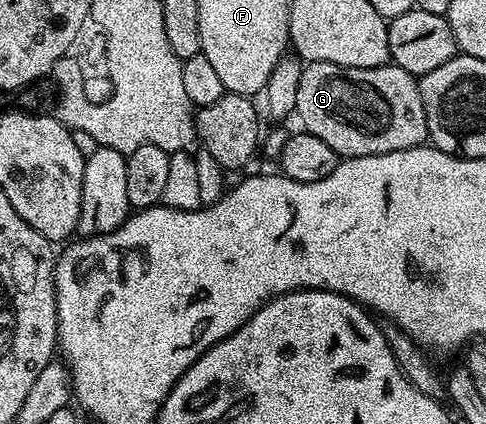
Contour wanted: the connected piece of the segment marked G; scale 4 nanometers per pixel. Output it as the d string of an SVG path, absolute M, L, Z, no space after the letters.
M306 62L299 77L299 93L296 118L301 118L300 126L315 137L327 141L339 157L354 155L382 155L403 149L422 146L429 138L427 113L418 80L411 73L392 65L355 69L340 67L334 63Z

